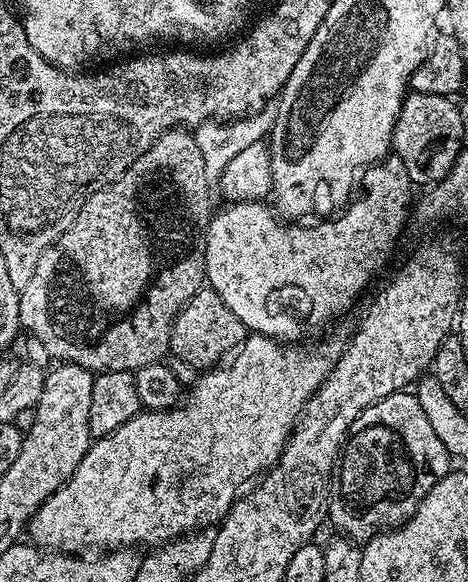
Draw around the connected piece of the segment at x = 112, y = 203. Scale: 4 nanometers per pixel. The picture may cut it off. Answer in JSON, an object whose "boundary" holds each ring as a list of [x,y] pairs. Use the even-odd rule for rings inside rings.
{"boundary":[[[185,128],[169,130],[151,146],[138,160],[111,185],[106,186],[97,193],[90,194],[76,209],[71,227],[63,232],[59,240],[49,245],[39,258],[31,280],[19,292],[20,322],[30,335],[38,337],[43,342],[47,352],[53,360],[70,366],[82,366],[94,372],[110,370],[119,372],[127,370],[134,372],[144,365],[155,364],[165,358],[164,354],[170,353],[169,341],[171,328],[177,319],[177,314],[189,302],[191,296],[200,291],[205,284],[206,264],[206,236],[209,221],[213,215],[211,200],[209,198],[209,167],[203,160],[202,150],[196,144],[192,133]]]}

